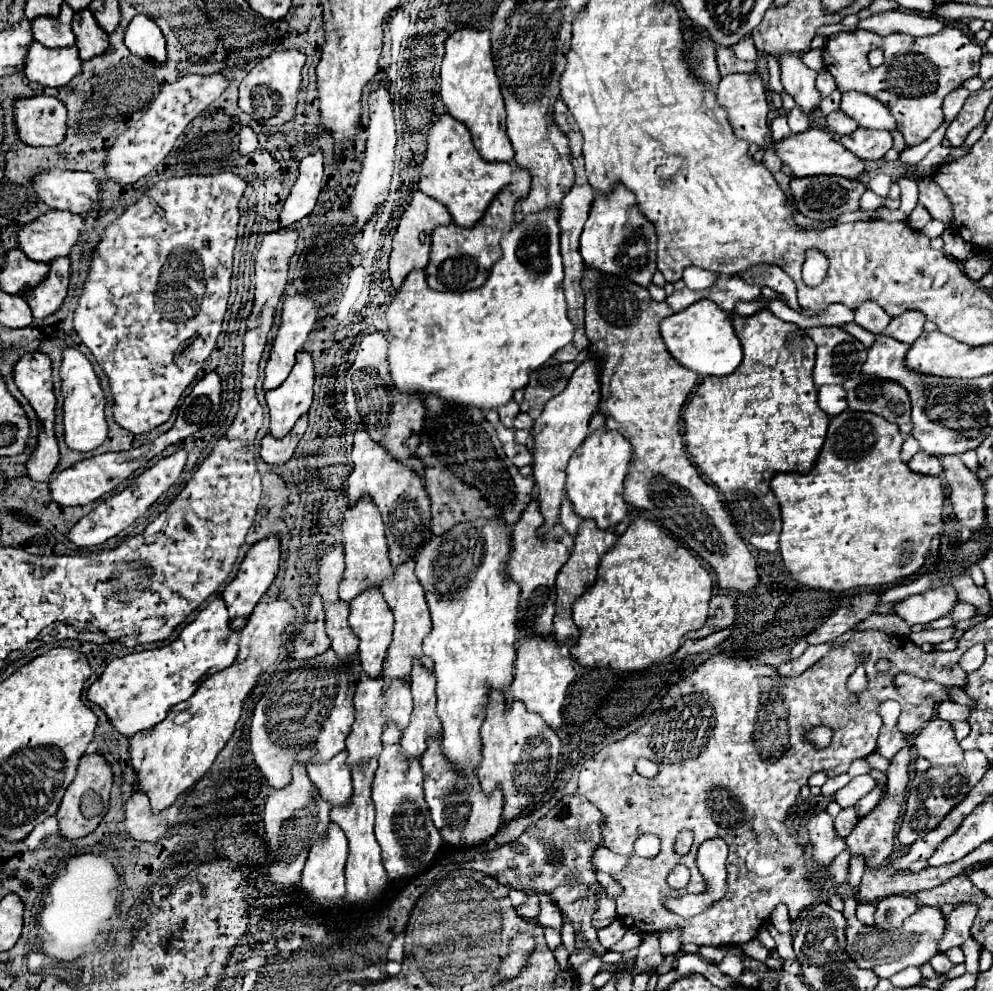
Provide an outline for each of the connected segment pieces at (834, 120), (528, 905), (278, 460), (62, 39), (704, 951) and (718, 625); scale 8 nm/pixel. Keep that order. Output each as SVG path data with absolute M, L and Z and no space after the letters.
M835 110L835 112L831 112L831 114L827 116L827 128L829 128L831 132L843 136L843 134L849 134L849 132L857 130L857 122L855 122L853 118L849 118L845 112Z
M529 890L529 892L527 892L527 900L525 900L523 904L519 904L519 906L515 908L515 912L517 912L521 918L527 918L527 920L537 918L537 914L539 914L539 896L537 896L533 890Z
M303 416L295 424L293 432L289 432L289 436L285 436L283 440L273 440L273 436L265 436L261 442L259 456L267 464L285 464L293 456L293 452L295 452L299 440L303 438L305 430L307 430L307 416Z
M69 4L61 6L59 16L37 16L31 22L33 38L41 42L47 48L59 48L59 46L73 46L75 36L71 30L71 20L73 20L73 10Z
M701 946L699 948L699 954L705 958L705 960L709 960L709 962L721 962L723 960L723 950L721 948L711 948L711 946Z
M713 596L709 602L709 618L705 622L703 628L687 632L685 638L705 638L713 632L719 632L723 628L729 628L735 622L735 612L737 612L737 604L733 598L729 596Z

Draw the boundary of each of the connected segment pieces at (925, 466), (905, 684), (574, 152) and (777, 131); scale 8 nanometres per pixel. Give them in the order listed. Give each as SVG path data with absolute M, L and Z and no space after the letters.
M917 452L911 460L909 460L909 468L911 472L917 474L925 474L925 476L939 476L943 472L941 468L941 460L937 456L929 456L925 452Z
M899 672L895 676L895 686L899 690L899 694L911 702L911 704L921 704L925 696L933 696L937 702L949 700L948 687L933 682L933 680L925 680L925 678L917 678L917 676L909 676L905 672Z
M573 130L573 132L565 132L569 136L569 146L571 146L571 156L577 158L581 156L581 146L583 146L583 136L579 130Z
M777 116L773 122L771 122L771 132L773 132L773 140L779 142L779 140L785 140L785 136L791 134L789 126L787 126L787 120L783 116Z

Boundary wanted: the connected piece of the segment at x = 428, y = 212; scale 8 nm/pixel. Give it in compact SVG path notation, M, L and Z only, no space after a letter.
M415 192L413 200L409 202L407 210L403 212L397 232L393 236L393 250L389 256L389 278L393 282L393 288L399 290L405 276L415 270L415 268L425 268L429 262L429 248L431 248L431 232L433 228L441 226L441 224L451 224L451 214L449 210L439 204L437 200L433 200L431 196L423 194L423 192Z

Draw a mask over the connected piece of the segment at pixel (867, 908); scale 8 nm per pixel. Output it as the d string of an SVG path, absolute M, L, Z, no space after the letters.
M859 904L857 907L857 918L869 926L873 926L873 914L875 914L875 906L873 904Z

